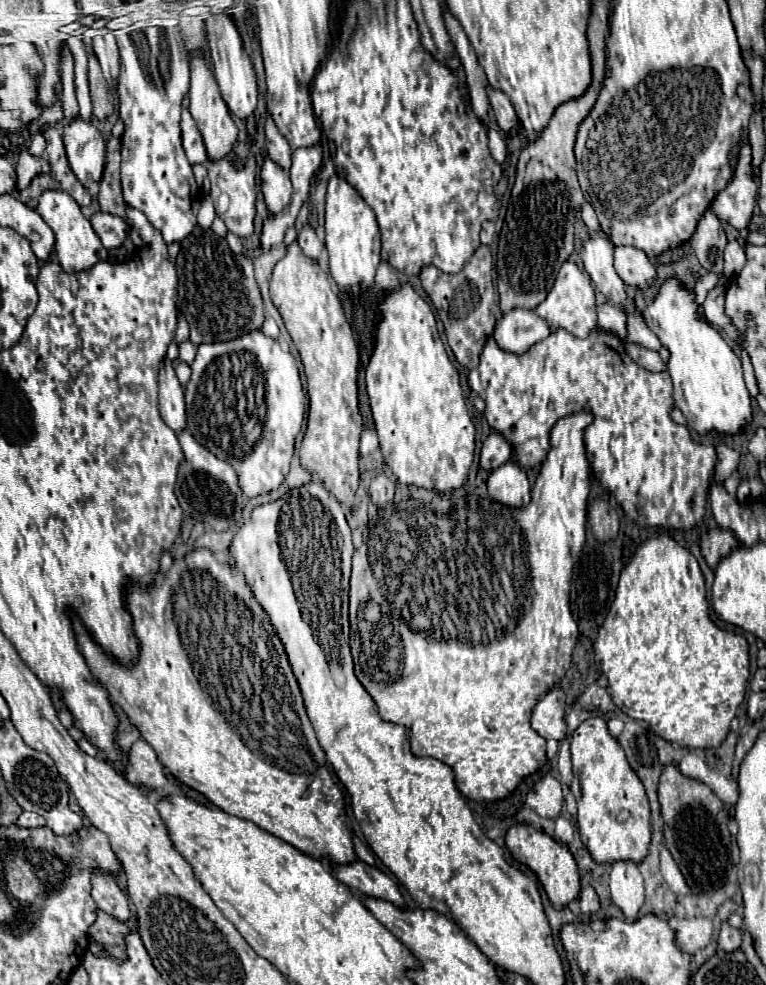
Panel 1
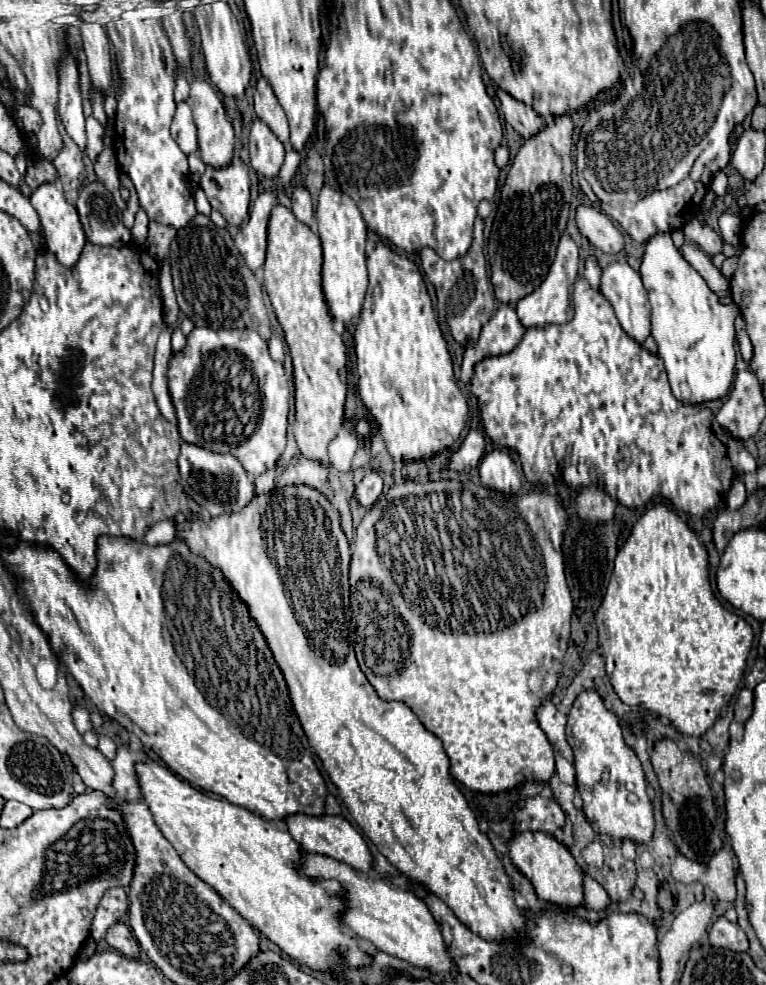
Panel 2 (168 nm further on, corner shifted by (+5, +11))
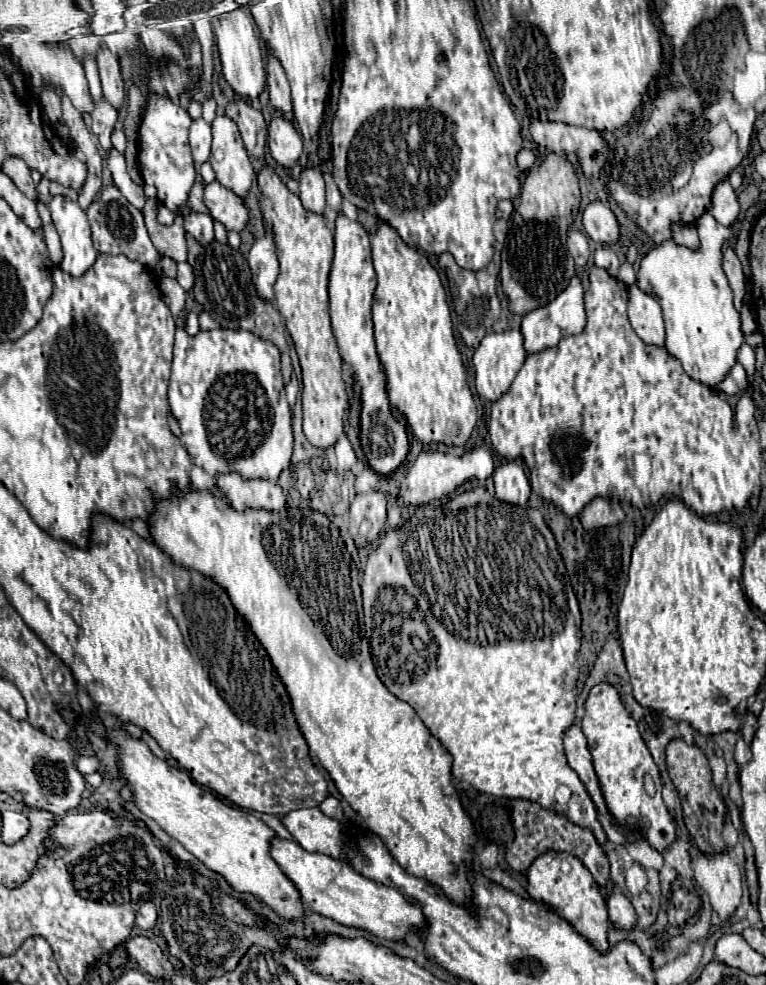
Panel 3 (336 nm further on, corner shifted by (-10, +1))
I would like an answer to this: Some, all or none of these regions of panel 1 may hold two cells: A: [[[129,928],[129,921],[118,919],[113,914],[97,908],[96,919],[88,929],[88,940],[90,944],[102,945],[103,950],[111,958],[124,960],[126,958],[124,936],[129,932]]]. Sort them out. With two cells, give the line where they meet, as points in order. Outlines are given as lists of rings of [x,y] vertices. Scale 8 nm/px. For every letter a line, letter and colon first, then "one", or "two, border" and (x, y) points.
A: one

